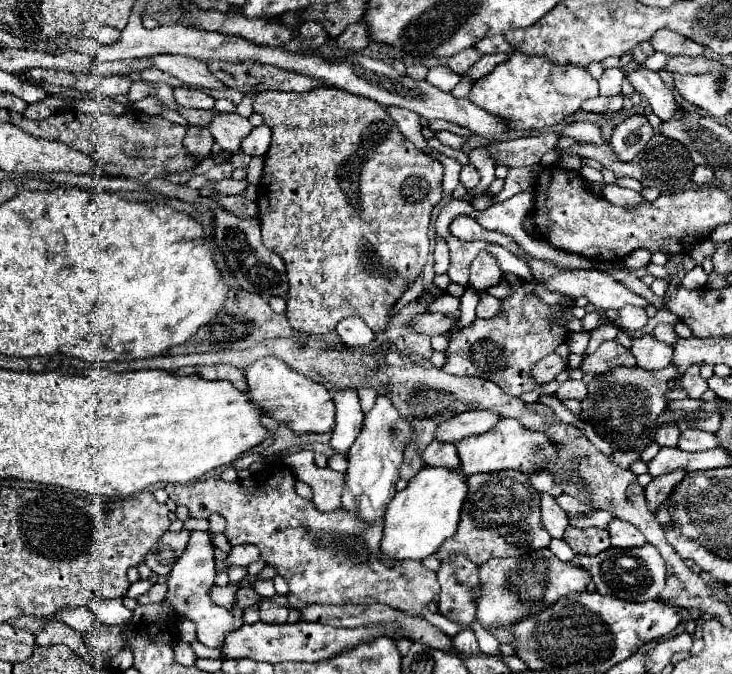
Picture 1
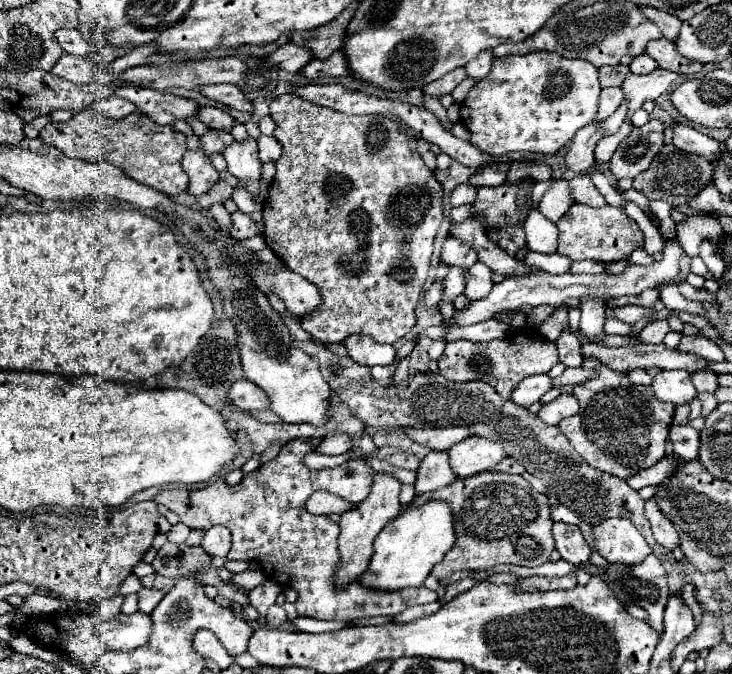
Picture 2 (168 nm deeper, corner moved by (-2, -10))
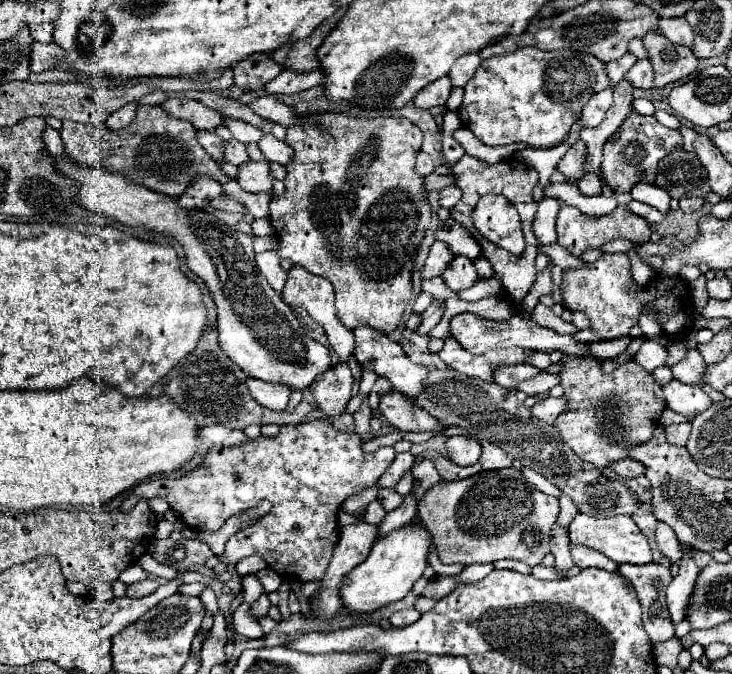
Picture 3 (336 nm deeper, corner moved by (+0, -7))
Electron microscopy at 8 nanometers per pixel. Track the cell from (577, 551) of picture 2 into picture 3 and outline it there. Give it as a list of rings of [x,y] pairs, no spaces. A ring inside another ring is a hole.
[[[572,545],[572,559],[582,569],[586,569],[586,567],[598,567],[598,569],[604,569],[604,571],[618,571],[618,563],[616,561],[608,559],[606,555],[598,553],[594,549]]]

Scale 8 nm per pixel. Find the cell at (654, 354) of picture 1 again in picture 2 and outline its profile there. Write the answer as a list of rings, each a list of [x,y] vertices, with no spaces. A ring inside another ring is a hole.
[[[660,370],[654,376],[652,390],[658,400],[672,404],[686,404],[696,398],[696,390],[690,382],[690,374],[684,370]]]

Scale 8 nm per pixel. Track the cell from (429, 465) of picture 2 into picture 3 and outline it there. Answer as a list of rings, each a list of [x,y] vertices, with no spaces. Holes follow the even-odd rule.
[[[410,493],[410,495],[404,497],[404,503],[398,509],[394,509],[392,513],[388,513],[384,517],[384,521],[378,525],[378,535],[384,537],[390,531],[396,531],[396,527],[402,527],[404,523],[410,523],[414,513],[416,513],[416,499]]]

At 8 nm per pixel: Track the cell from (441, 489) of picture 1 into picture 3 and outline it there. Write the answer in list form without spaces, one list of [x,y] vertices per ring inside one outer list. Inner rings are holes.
[[[406,525],[402,529],[392,531],[386,537],[376,539],[366,561],[344,577],[340,585],[342,605],[350,613],[374,613],[406,597],[412,585],[422,577],[424,567],[428,565],[430,543],[432,543],[430,533],[426,531],[426,527],[420,525]]]

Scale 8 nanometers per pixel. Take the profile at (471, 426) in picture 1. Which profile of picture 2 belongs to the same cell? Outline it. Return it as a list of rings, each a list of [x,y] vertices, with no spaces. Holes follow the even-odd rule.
[[[454,426],[454,428],[426,428],[426,430],[404,430],[414,442],[428,446],[430,450],[450,450],[454,444],[462,442],[464,438],[472,436],[466,426]]]

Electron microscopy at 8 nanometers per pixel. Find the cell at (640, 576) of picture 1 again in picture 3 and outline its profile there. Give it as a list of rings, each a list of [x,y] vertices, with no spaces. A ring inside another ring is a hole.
[[[620,565],[618,569],[636,589],[642,603],[642,623],[652,643],[668,641],[674,637],[674,623],[666,605],[666,589],[672,581],[670,567],[646,565]]]

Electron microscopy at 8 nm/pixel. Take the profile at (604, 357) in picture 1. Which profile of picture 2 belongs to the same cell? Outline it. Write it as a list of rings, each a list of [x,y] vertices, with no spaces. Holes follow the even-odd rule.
[[[580,366],[580,368],[566,368],[564,374],[554,380],[554,386],[568,386],[568,384],[576,386],[576,384],[582,384],[582,382],[594,378],[594,376],[596,376],[596,370],[588,370],[584,366]]]

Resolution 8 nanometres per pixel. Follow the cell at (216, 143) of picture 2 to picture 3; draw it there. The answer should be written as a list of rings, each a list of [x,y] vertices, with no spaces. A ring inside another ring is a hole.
[[[236,139],[228,141],[226,143],[226,161],[232,163],[232,165],[244,165],[244,163],[248,163],[250,157],[248,157],[246,147],[242,143],[238,143]]]

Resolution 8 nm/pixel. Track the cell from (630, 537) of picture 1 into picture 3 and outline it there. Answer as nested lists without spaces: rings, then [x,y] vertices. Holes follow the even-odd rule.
[[[578,513],[576,519],[570,523],[570,541],[574,545],[584,545],[590,549],[596,549],[610,557],[616,563],[634,563],[634,565],[644,565],[652,561],[652,553],[648,547],[646,537],[640,533],[638,525],[630,517],[606,517],[606,519],[594,519],[584,513]]]

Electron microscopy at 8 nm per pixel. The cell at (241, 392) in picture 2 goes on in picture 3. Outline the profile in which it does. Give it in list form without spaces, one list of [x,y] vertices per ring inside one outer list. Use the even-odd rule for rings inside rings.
[[[248,379],[246,381],[248,389],[250,389],[250,395],[264,407],[270,407],[274,411],[282,411],[286,409],[288,401],[290,401],[290,393],[292,393],[292,387],[288,385],[282,385],[282,383],[266,383],[266,381],[260,381],[260,379]]]

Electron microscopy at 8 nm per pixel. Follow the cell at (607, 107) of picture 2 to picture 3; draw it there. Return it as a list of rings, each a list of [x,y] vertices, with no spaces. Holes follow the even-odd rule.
[[[612,89],[600,91],[598,95],[594,95],[594,99],[590,99],[590,103],[586,103],[586,107],[582,109],[578,123],[580,127],[598,127],[598,123],[602,123],[606,111],[610,109],[612,103]]]

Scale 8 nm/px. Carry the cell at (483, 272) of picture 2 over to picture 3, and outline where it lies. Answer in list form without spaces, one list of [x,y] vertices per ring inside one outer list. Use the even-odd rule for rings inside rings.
[[[454,255],[440,277],[444,279],[444,283],[452,291],[468,289],[468,287],[472,287],[478,281],[478,273],[476,273],[472,261],[468,257],[462,257],[462,255]]]

